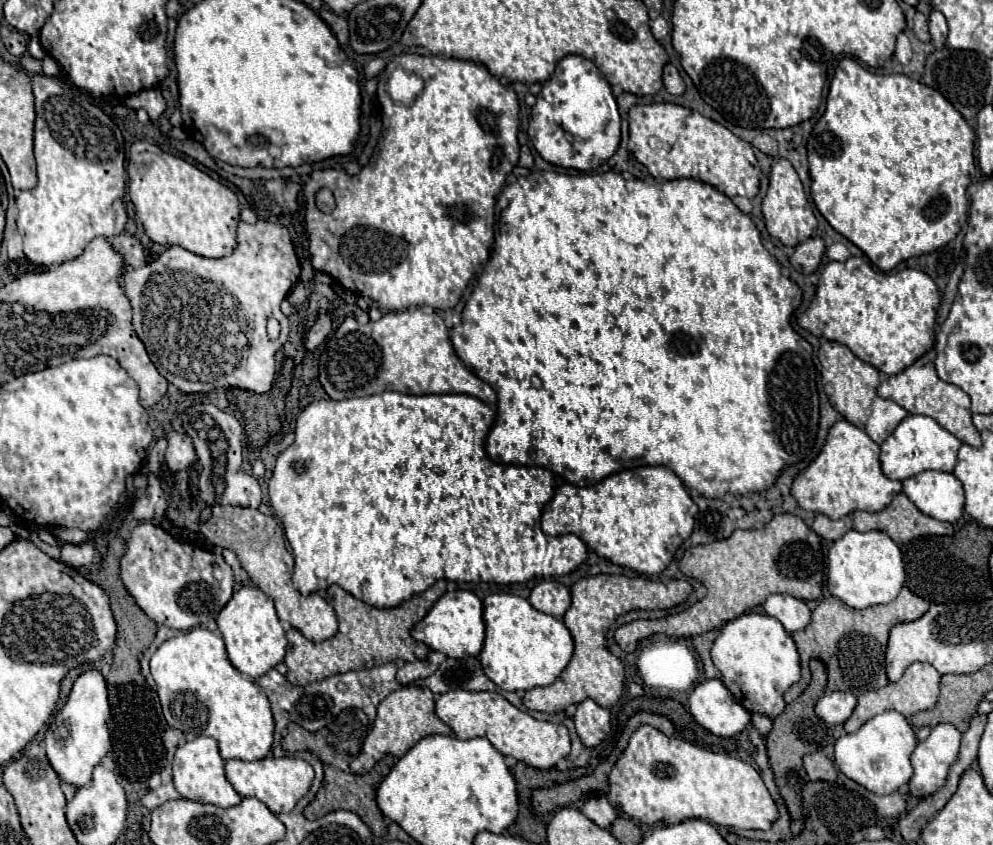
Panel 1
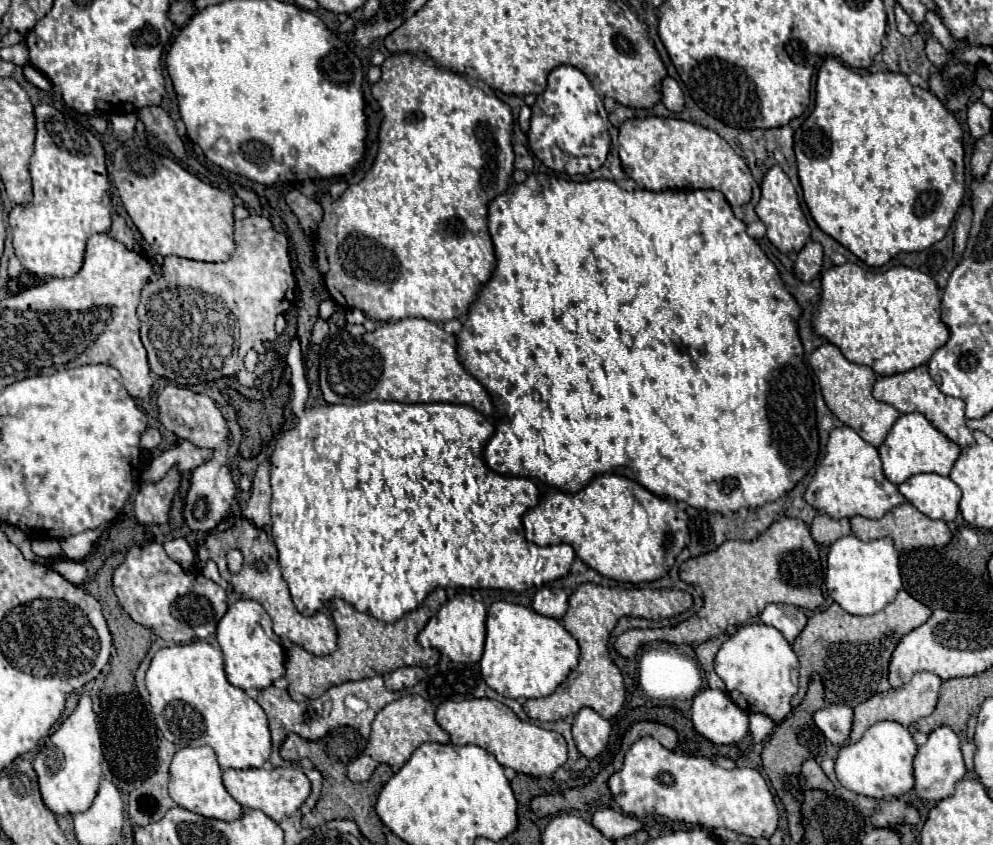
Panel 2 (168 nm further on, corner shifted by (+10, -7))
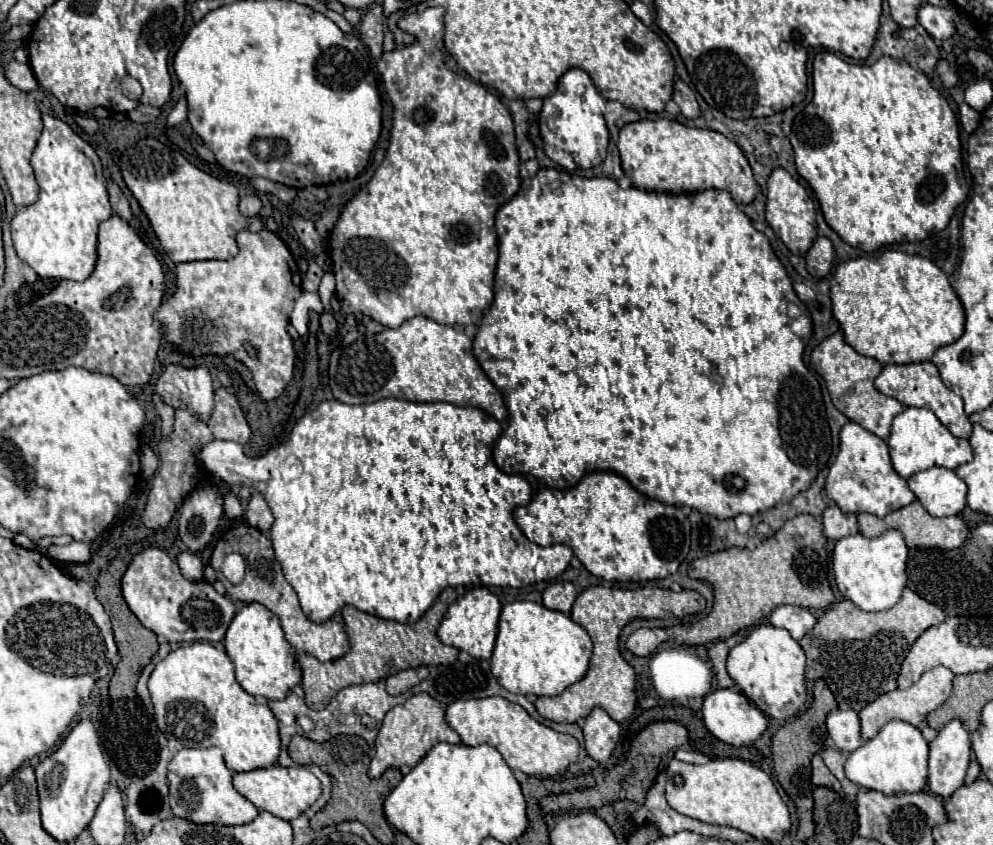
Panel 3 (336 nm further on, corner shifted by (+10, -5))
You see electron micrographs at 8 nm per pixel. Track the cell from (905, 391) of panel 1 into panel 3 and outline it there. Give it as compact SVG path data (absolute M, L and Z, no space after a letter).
M917 362L917 364L889 364L883 368L883 372L875 378L875 388L881 394L887 394L895 400L899 400L903 406L919 406L929 408L935 412L935 416L941 420L941 424L957 438L969 438L971 436L971 422L967 414L963 412L963 398L959 394L953 394L943 382L937 372L937 368L931 362Z

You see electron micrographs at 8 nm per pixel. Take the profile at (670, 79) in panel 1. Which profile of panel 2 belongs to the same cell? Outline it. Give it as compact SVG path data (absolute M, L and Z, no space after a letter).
M665 78L663 80L663 104L667 106L667 110L671 112L681 112L685 108L685 98L683 92L679 88L679 84L673 78Z

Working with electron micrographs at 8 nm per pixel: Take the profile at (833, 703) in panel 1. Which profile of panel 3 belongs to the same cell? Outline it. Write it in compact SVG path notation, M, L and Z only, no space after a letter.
M833 710L825 724L839 750L853 752L863 744L859 734L859 716L853 710Z

